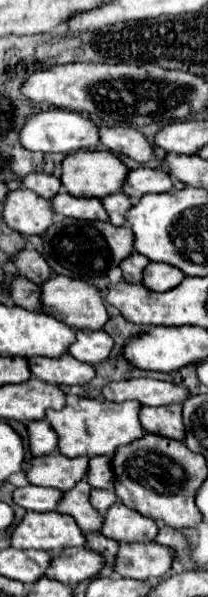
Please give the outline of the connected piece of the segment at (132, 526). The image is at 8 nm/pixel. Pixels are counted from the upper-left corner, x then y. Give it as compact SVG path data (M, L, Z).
M118 500L104 516L102 534L118 542L152 542L158 534L158 526L152 518L140 516Z

